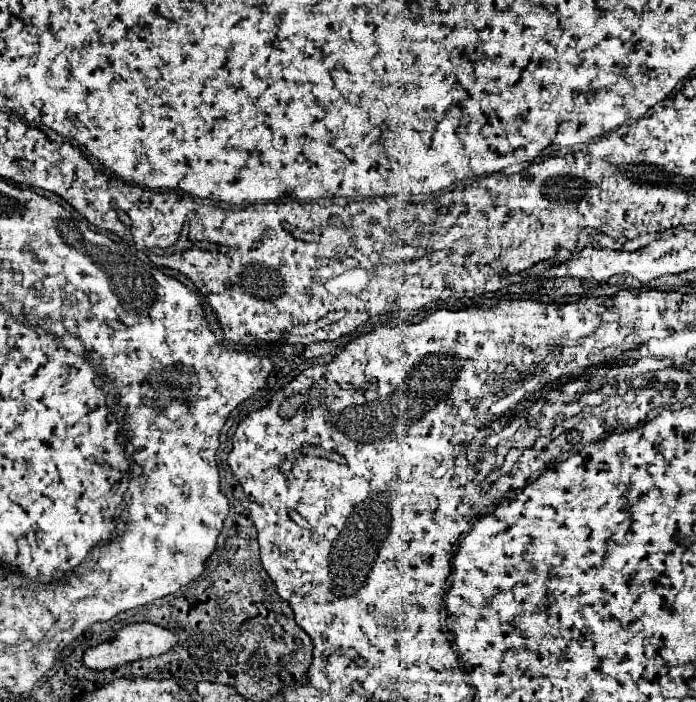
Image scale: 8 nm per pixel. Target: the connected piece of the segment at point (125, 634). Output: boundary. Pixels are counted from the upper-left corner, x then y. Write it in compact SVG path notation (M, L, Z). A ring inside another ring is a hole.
M132 623L132 625L126 625L122 627L118 633L114 633L112 639L96 645L96 647L90 647L84 651L84 665L90 667L90 669L118 669L126 663L132 663L132 661L138 661L138 659L146 659L146 657L152 657L152 655L162 655L166 651L170 651L174 645L176 645L178 637L164 629L164 627L158 627L158 625L152 625L152 623Z

